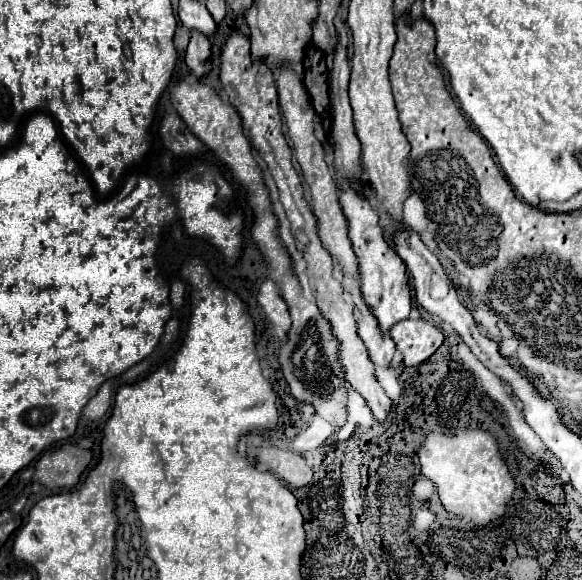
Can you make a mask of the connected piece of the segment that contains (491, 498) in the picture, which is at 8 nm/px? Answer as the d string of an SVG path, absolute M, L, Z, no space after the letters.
M447 428L432 433L418 451L422 473L438 487L446 511L466 517L476 525L488 525L502 517L506 503L514 493L514 479L498 453L496 439L481 428Z

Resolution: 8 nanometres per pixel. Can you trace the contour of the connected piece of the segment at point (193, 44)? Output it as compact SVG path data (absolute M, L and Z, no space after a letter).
M192 33L190 45L186 49L186 65L198 79L202 79L206 75L206 63L210 59L210 55L212 55L212 45L210 45L208 37L204 37L202 33Z

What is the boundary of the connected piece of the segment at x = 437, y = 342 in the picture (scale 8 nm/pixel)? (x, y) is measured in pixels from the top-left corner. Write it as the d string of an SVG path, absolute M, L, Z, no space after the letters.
M404 319L390 329L390 335L402 353L406 367L416 367L426 361L444 341L438 327L424 319Z

